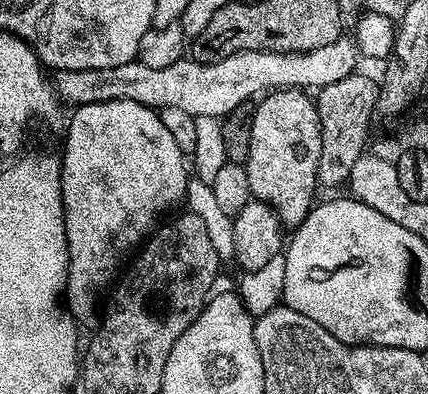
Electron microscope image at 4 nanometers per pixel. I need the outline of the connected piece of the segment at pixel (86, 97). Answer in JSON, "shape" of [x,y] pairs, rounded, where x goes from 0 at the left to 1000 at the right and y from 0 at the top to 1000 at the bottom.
{"shape":[[[797,91],[778,112],[727,127],[724,135],[650,137],[626,127],[584,127],[514,157],[430,152],[395,162],[395,173],[348,173],[318,152],[273,173],[140,178],[126,190],[124,216],[138,256],[166,274],[299,249],[364,282],[425,274],[456,299],[493,294],[519,302],[561,277],[575,249],[596,254],[638,228],[787,213],[787,203],[806,203],[806,193],[832,185],[829,155],[841,155],[841,147],[829,96]]]}

